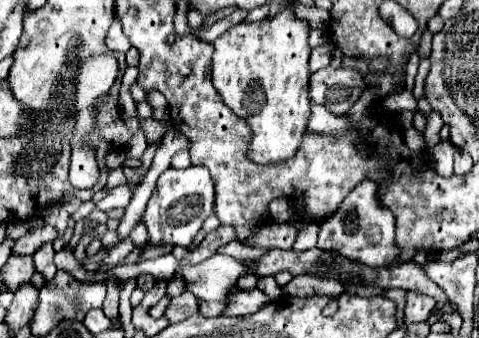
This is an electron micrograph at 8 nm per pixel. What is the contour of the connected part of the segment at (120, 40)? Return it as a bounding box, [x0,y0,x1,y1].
[107,16,131,52]

